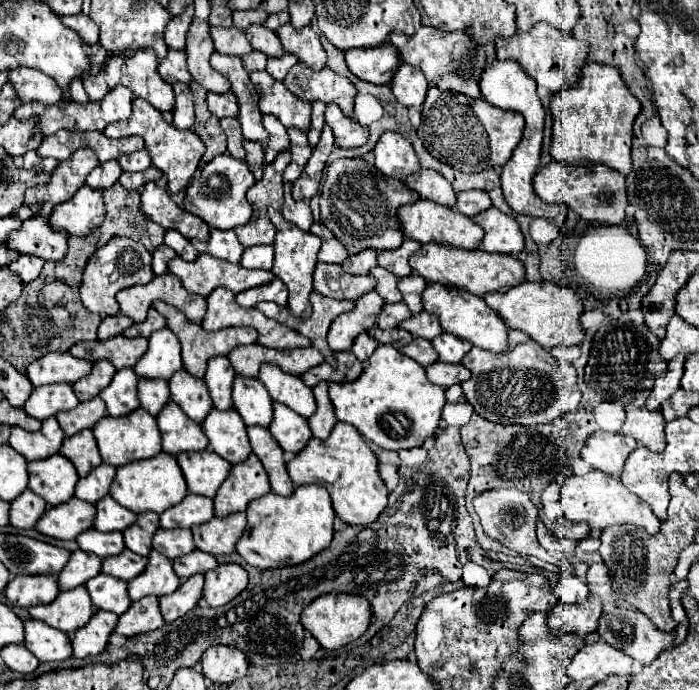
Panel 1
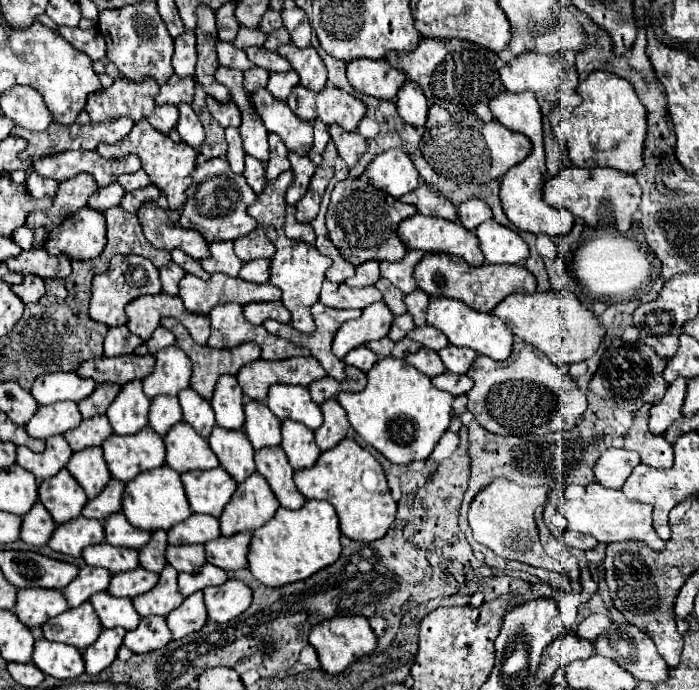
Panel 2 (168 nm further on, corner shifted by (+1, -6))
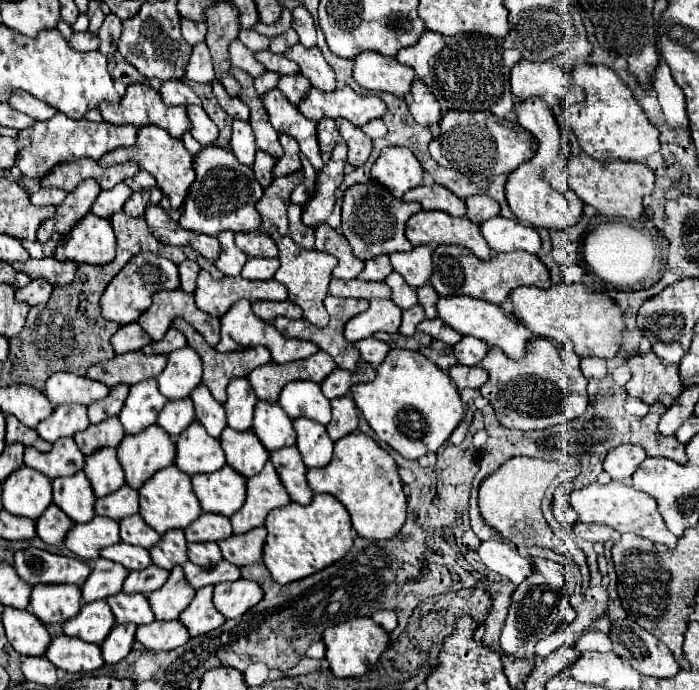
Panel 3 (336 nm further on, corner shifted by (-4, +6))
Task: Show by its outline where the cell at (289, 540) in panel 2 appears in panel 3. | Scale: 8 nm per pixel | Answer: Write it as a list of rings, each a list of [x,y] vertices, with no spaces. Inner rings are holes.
[[[317,494],[309,506],[291,502],[283,508],[277,508],[275,512],[269,512],[265,528],[269,534],[263,550],[263,562],[269,568],[273,580],[279,584],[303,580],[331,566],[353,546],[349,512],[337,498],[329,494]]]

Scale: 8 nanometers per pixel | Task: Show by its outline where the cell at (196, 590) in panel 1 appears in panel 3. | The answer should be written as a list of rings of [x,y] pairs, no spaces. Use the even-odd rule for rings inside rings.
[[[213,586],[199,588],[193,602],[189,604],[189,608],[185,612],[181,612],[181,616],[179,616],[179,620],[189,630],[191,638],[203,636],[203,634],[219,628],[221,624],[225,624],[225,616],[217,612],[217,608],[211,602],[211,596],[213,596]]]

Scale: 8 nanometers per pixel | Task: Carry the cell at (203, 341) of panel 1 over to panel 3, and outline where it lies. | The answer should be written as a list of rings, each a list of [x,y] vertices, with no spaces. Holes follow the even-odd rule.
[[[177,318],[177,320],[173,322],[173,328],[181,330],[181,334],[185,334],[185,338],[187,338],[187,344],[189,344],[193,350],[197,350],[197,354],[201,356],[201,360],[203,360],[203,384],[209,388],[209,392],[213,394],[213,398],[215,398],[217,402],[221,402],[221,404],[225,404],[225,400],[227,400],[225,388],[227,388],[227,384],[229,384],[233,378],[247,376],[247,374],[249,374],[251,370],[255,370],[257,366],[263,366],[263,364],[269,364],[269,362],[271,362],[271,354],[269,354],[269,350],[263,348],[263,346],[253,346],[253,348],[245,348],[245,350],[239,350],[239,352],[221,354],[221,352],[217,352],[215,348],[211,348],[211,346],[203,340],[203,336],[197,334],[197,330],[195,330],[191,324],[187,324],[185,320]]]

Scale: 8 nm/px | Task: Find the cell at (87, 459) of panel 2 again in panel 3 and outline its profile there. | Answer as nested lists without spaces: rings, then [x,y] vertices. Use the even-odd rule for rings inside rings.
[[[101,448],[101,452],[93,452],[93,456],[87,456],[83,472],[89,478],[97,498],[113,494],[125,484],[123,468],[113,448]]]

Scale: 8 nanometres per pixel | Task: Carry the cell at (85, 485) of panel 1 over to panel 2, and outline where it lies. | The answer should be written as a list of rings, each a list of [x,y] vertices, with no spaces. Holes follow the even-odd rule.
[[[112,478],[106,486],[104,492],[100,492],[100,496],[88,500],[88,504],[84,506],[82,516],[86,518],[96,518],[96,520],[106,520],[112,512],[118,512],[122,506],[122,492],[124,492],[124,484],[120,484],[120,480]]]

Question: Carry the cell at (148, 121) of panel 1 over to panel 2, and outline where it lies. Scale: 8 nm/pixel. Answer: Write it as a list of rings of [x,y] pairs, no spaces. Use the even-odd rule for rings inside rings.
[[[140,120],[140,124],[134,124],[132,132],[124,140],[120,140],[120,144],[100,144],[96,150],[104,158],[120,158],[124,154],[138,154],[142,160],[142,170],[150,176],[152,184],[158,186],[160,192],[168,198],[170,210],[176,210],[186,202],[186,190],[192,184],[192,172],[196,168],[198,152],[186,142],[174,142],[162,132],[156,132],[156,128],[148,124],[148,120]]]

